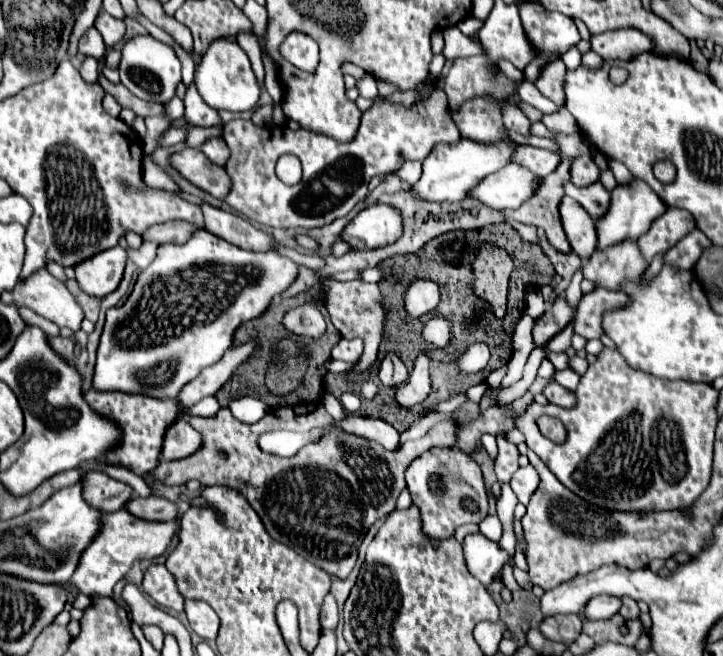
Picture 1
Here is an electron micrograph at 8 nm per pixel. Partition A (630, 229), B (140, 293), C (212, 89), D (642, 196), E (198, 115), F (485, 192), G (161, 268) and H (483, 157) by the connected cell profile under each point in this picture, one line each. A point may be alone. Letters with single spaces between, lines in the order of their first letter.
A D
B G
C
E
F
H

